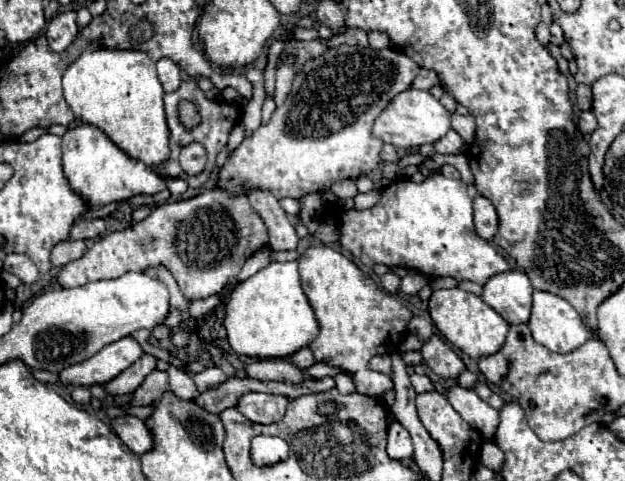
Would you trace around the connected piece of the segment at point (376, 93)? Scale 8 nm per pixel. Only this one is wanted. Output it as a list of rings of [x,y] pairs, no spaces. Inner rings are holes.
[[[337,46],[329,48],[319,58],[305,62],[303,70],[295,76],[293,88],[281,108],[275,110],[269,124],[259,126],[257,132],[241,142],[241,146],[227,158],[219,172],[219,188],[241,194],[249,188],[269,190],[279,198],[301,198],[313,190],[325,190],[331,182],[341,178],[359,178],[375,170],[381,160],[383,140],[373,136],[373,120],[393,102],[393,98],[407,88],[419,76],[415,60],[393,48],[373,50],[361,46]]]

